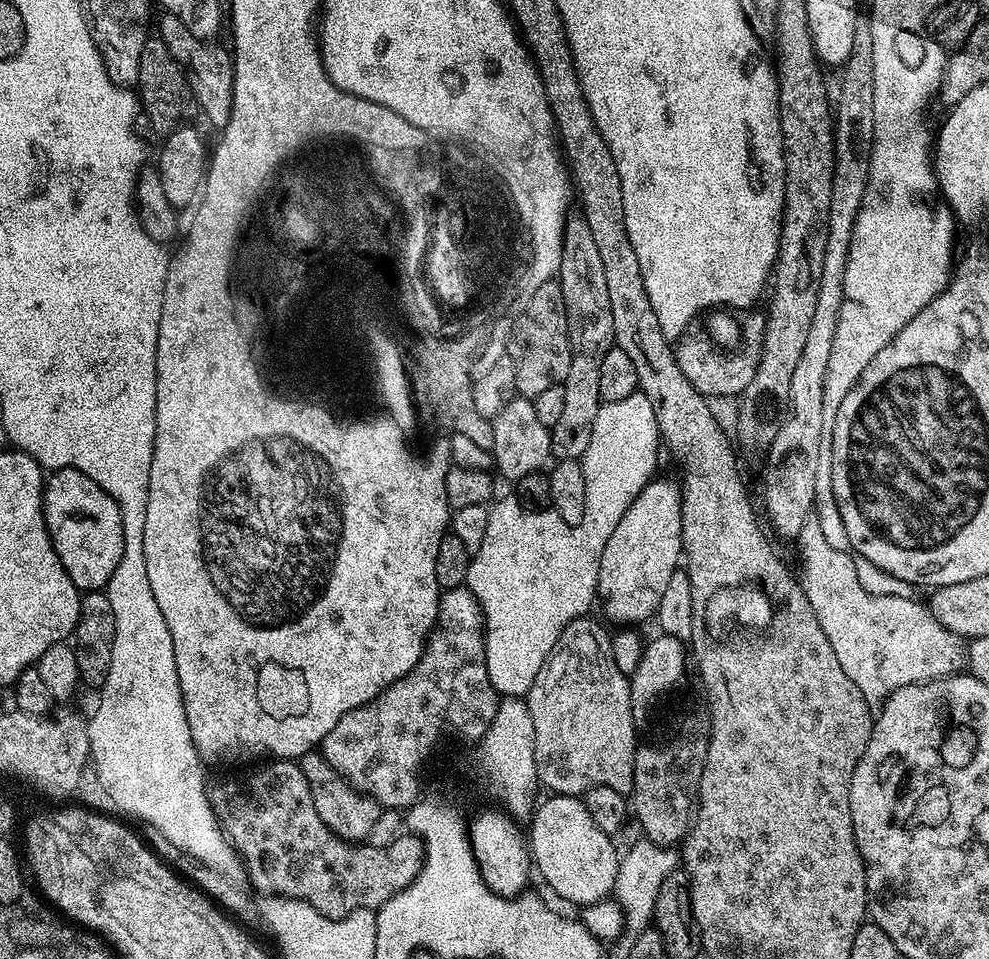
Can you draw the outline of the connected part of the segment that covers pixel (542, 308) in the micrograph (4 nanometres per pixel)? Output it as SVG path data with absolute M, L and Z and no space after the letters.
M555 279L540 285L531 295L526 310L511 326L506 355L516 367L516 392L524 398L534 398L550 386L563 384L570 371L570 342L568 341L568 318L562 290Z

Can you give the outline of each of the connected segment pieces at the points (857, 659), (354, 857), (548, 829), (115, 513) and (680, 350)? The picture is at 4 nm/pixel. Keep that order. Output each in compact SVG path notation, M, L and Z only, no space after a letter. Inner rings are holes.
M813 510L802 522L802 530L798 537L804 556L804 576L802 583L804 593L826 633L826 639L834 654L838 657L846 678L862 690L862 698L866 698L869 708L879 710L894 694L894 690L902 690L902 686L911 684L928 684L932 680L941 680L944 676L959 673L966 664L966 644L961 637L951 632L934 616L931 607L919 604L916 598L894 598L882 594L869 594L858 582L858 573L854 571L854 559L848 552L834 550L829 540L822 535L822 526L818 523L818 514Z
M273 759L265 764L268 765L250 773L241 784L213 787L210 792L216 820L234 852L244 859L244 868L252 879L251 887L257 893L269 892L267 895L272 898L301 900L314 906L314 910L326 918L345 920L360 908L379 910L390 898L394 898L394 894L414 882L424 865L424 842L419 836L401 834L385 848L375 848L367 842L344 840L334 834L322 818L318 818L314 798L310 798L306 774L302 774L296 760Z
M579 796L547 797L540 809L532 816L532 836L530 832L530 860L540 871L540 876L552 887L556 896L561 896L568 904L585 906L609 899L613 895L620 856L612 843L613 837L598 830L590 810L586 810Z
M58 468L44 481L44 521L50 542L66 574L70 574L70 582L74 582L81 593L107 589L114 574L114 566L118 566L124 553L124 515L120 513L114 498L110 498L110 494L106 494L106 490L102 490L94 478L82 474L82 470Z
M752 320L743 325L742 343L738 350L725 350L717 345L708 336L704 330L694 332L688 330L683 333L684 341L675 345L674 351L676 361L680 364L682 374L686 374L686 382L694 386L700 395L705 398L712 396L736 396L739 397L754 382L756 367L760 362L760 351L764 347L764 333L762 324L759 320Z

